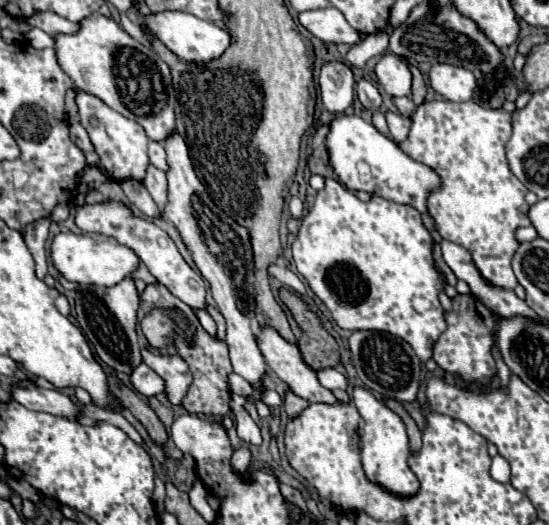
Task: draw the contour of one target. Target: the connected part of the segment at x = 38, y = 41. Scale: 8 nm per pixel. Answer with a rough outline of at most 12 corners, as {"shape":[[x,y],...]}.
{"shape":[[32,28],[26,34],[28,42],[34,48],[54,46],[54,38]]}

